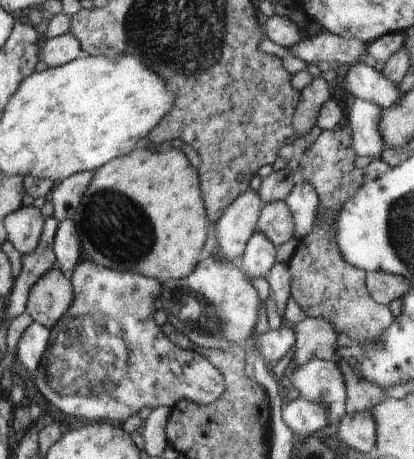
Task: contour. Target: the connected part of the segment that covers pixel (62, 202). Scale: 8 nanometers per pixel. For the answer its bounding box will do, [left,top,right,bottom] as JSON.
[49,171,95,222]

